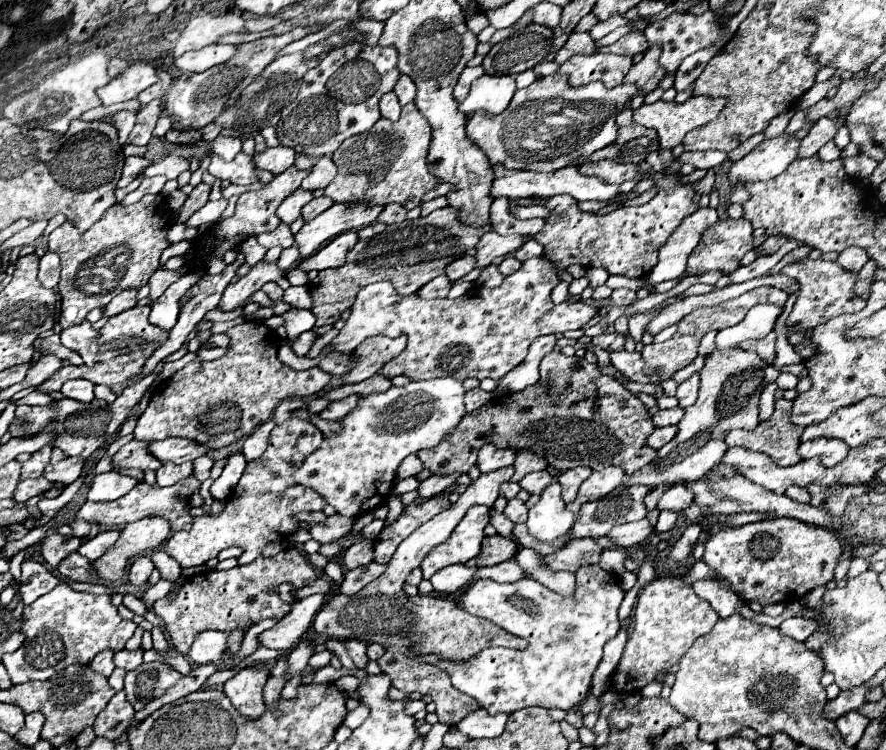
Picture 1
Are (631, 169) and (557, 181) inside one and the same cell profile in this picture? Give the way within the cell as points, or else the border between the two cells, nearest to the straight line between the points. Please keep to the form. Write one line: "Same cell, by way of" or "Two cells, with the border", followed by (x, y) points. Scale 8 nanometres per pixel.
Two cells, with the border (578, 166), (580, 173), (586, 175), (586, 177), (596, 177), (602, 179), (608, 185), (619, 186)

